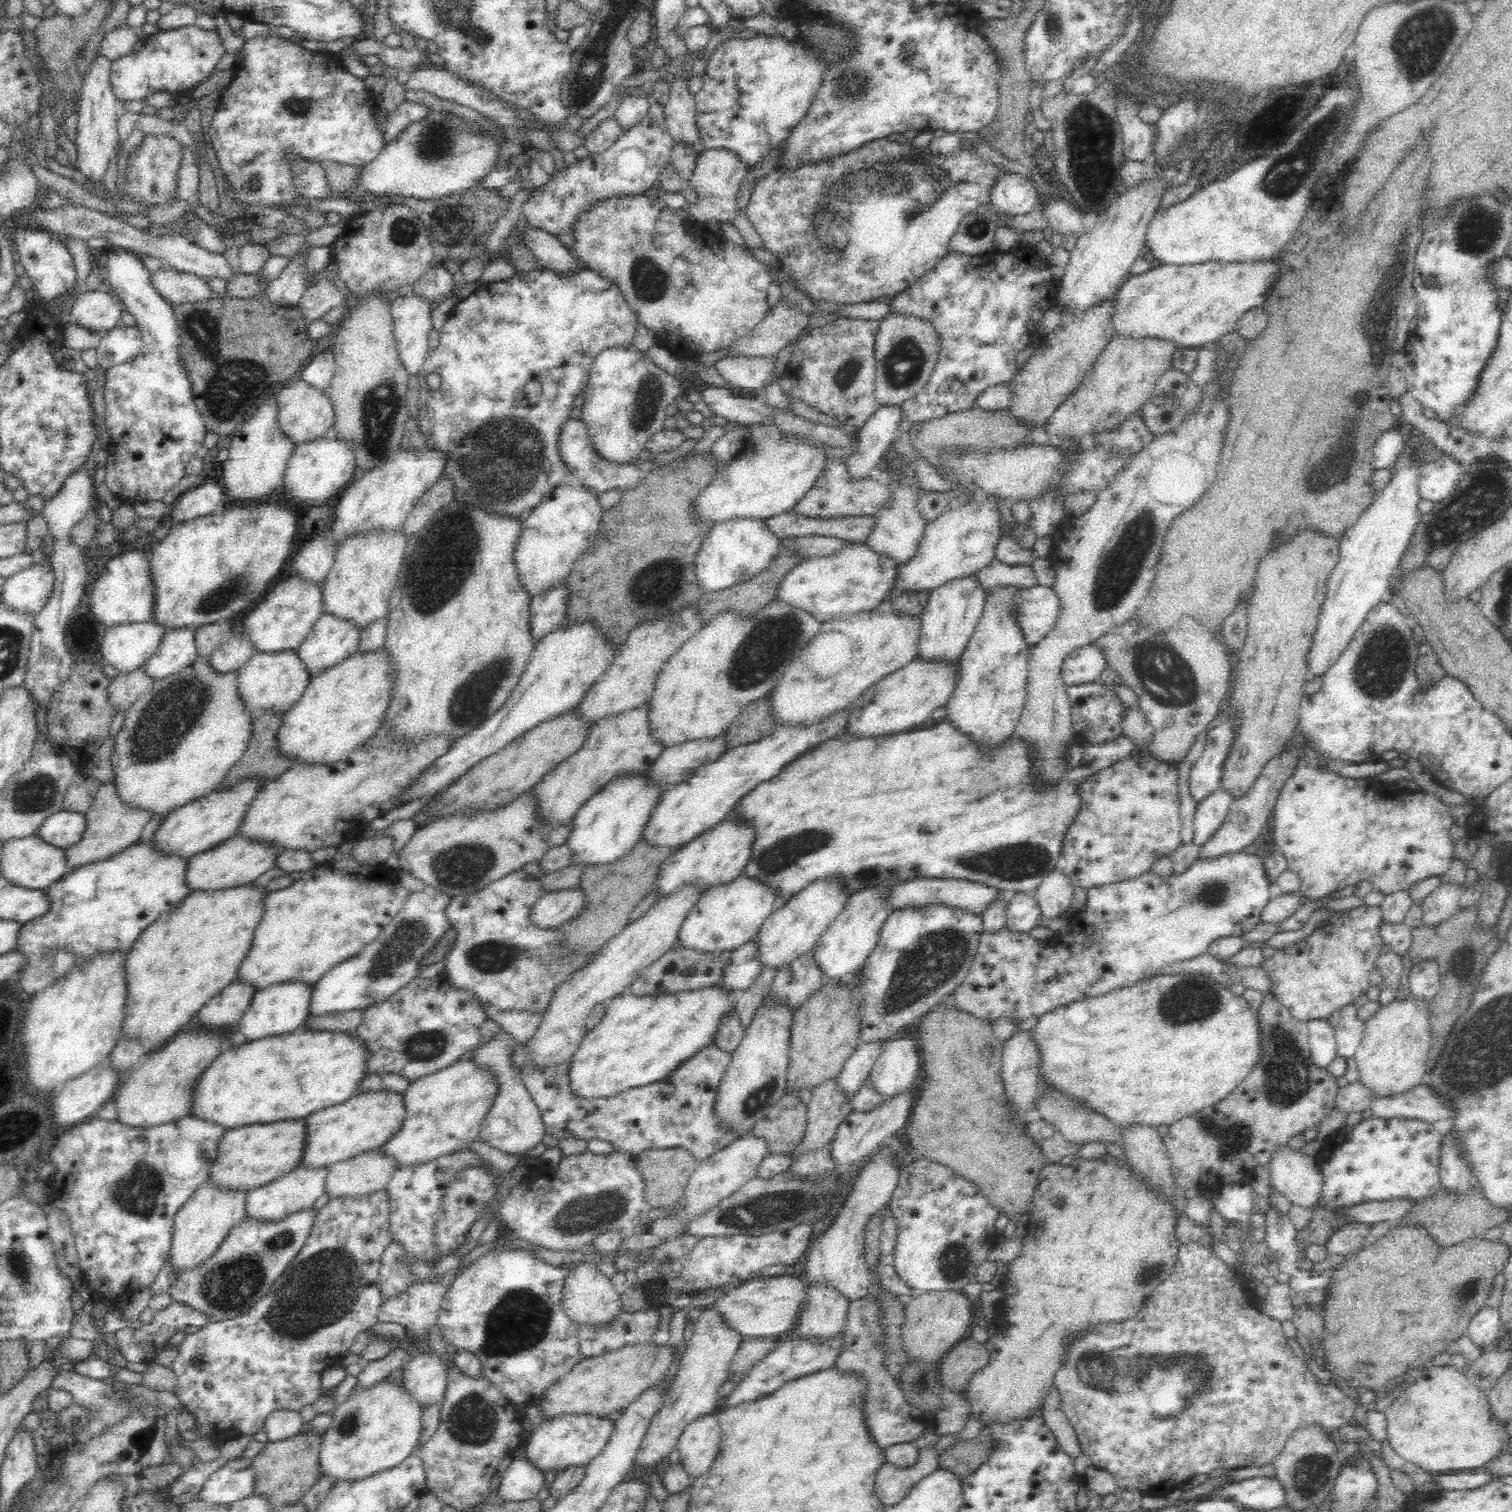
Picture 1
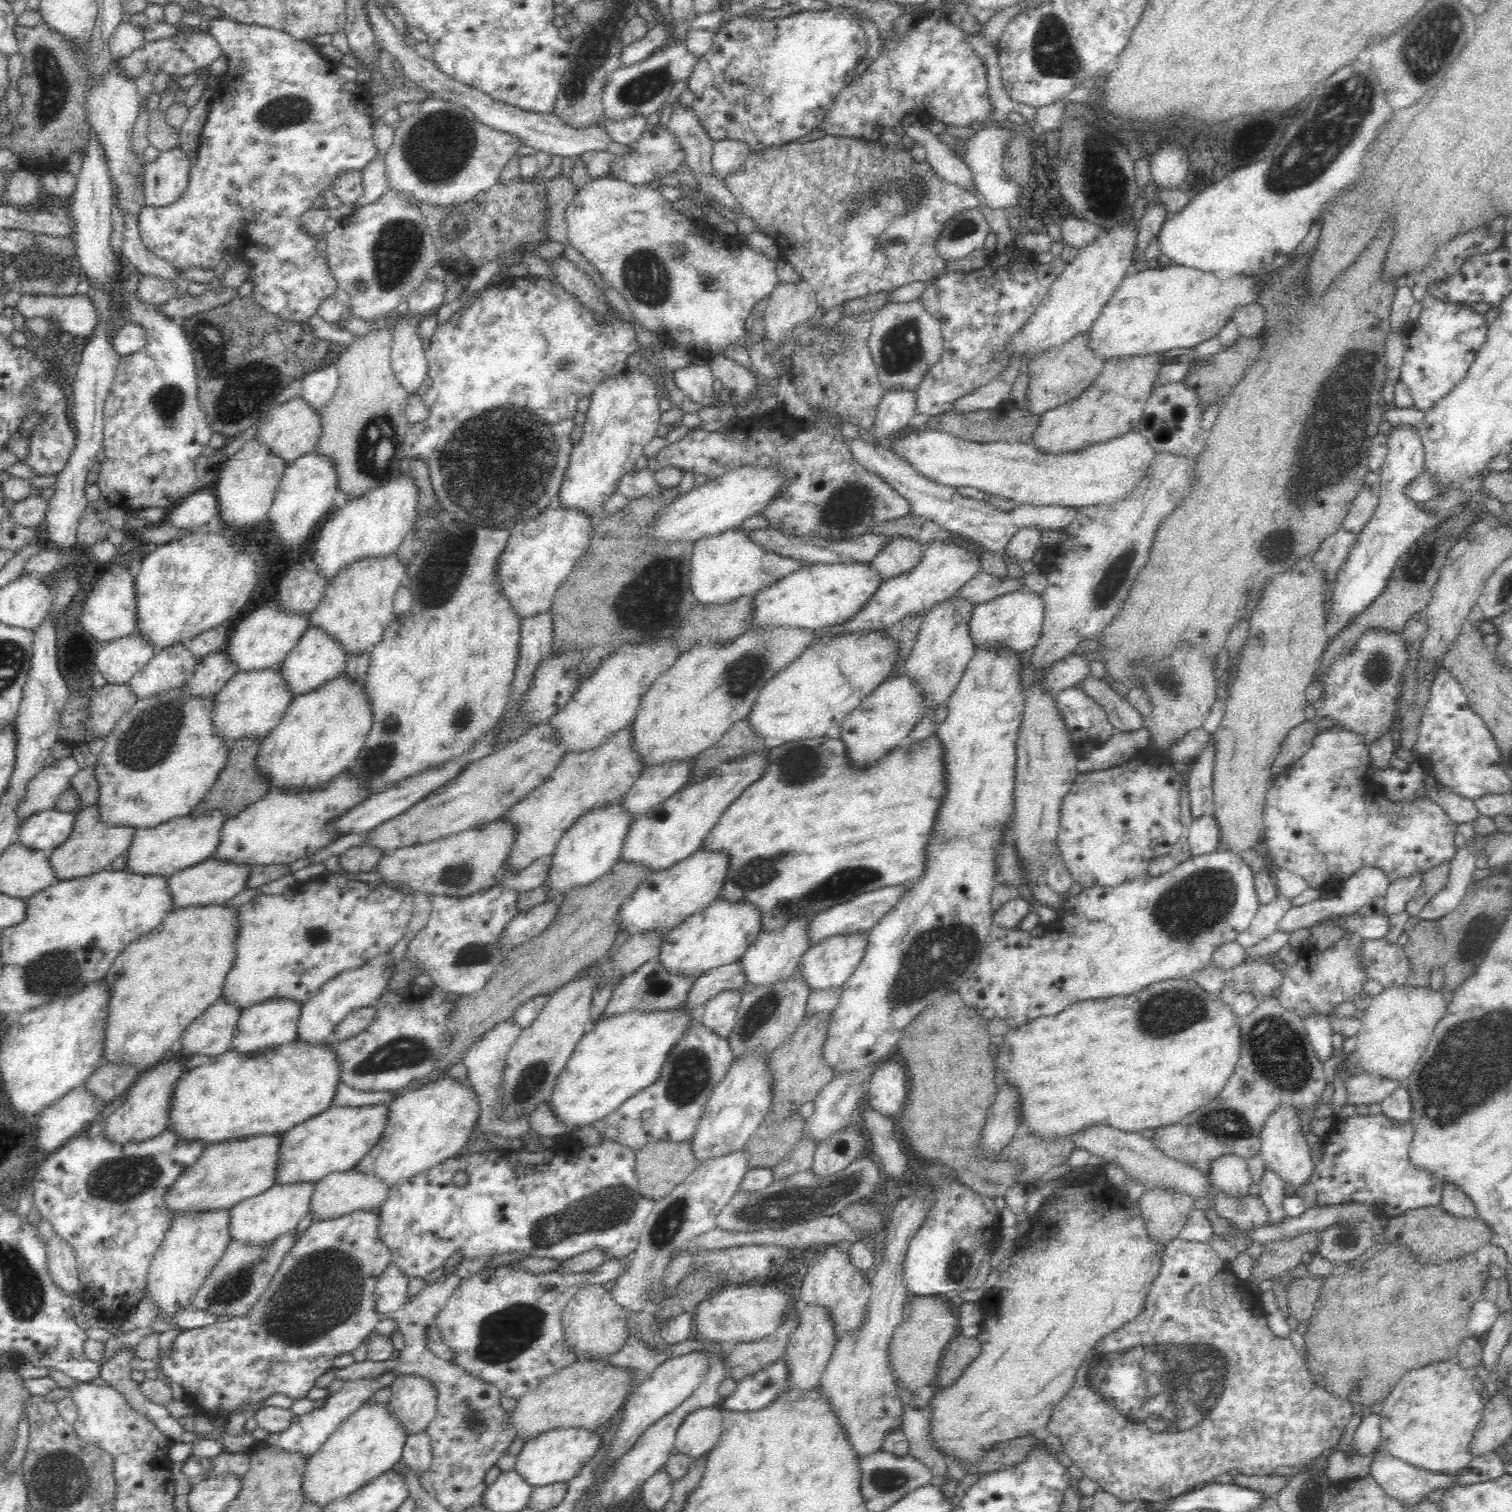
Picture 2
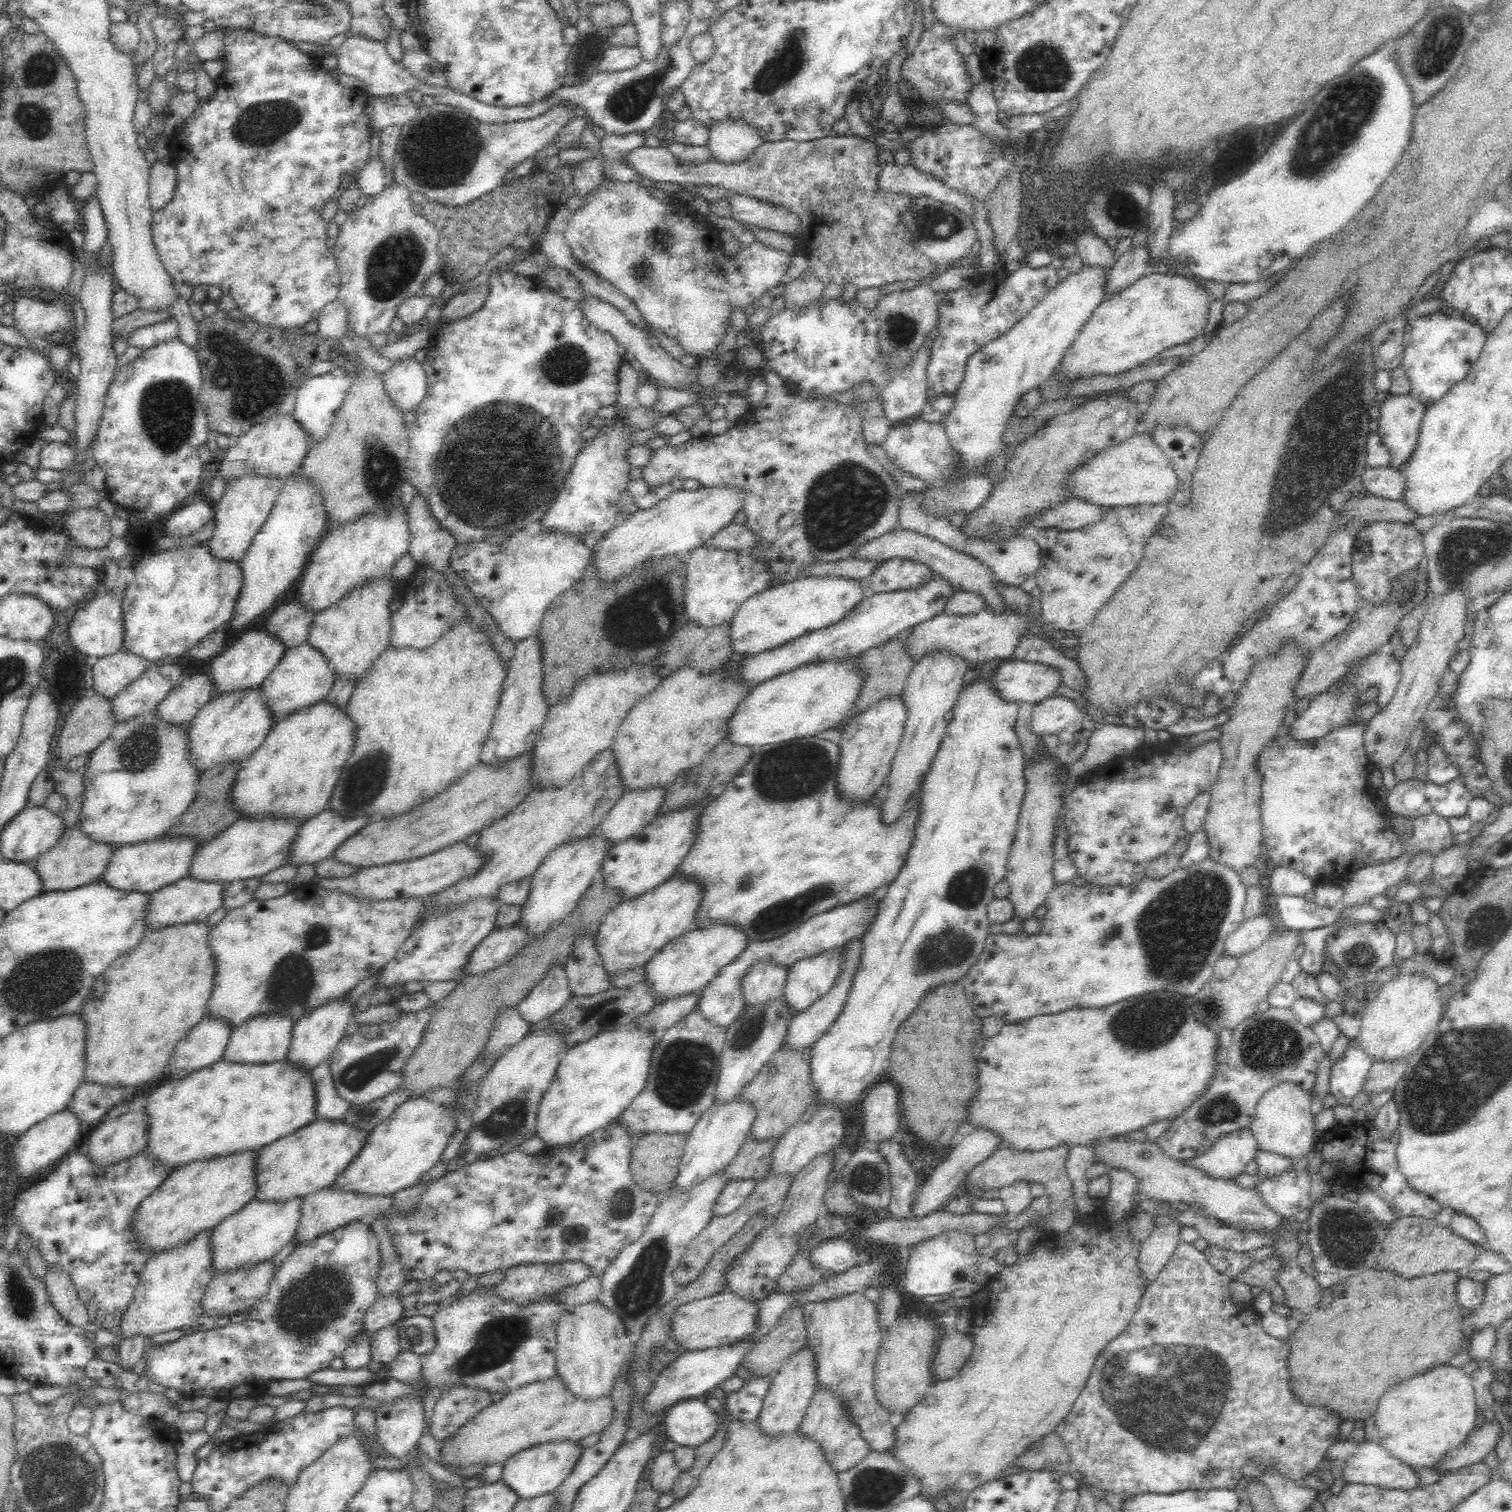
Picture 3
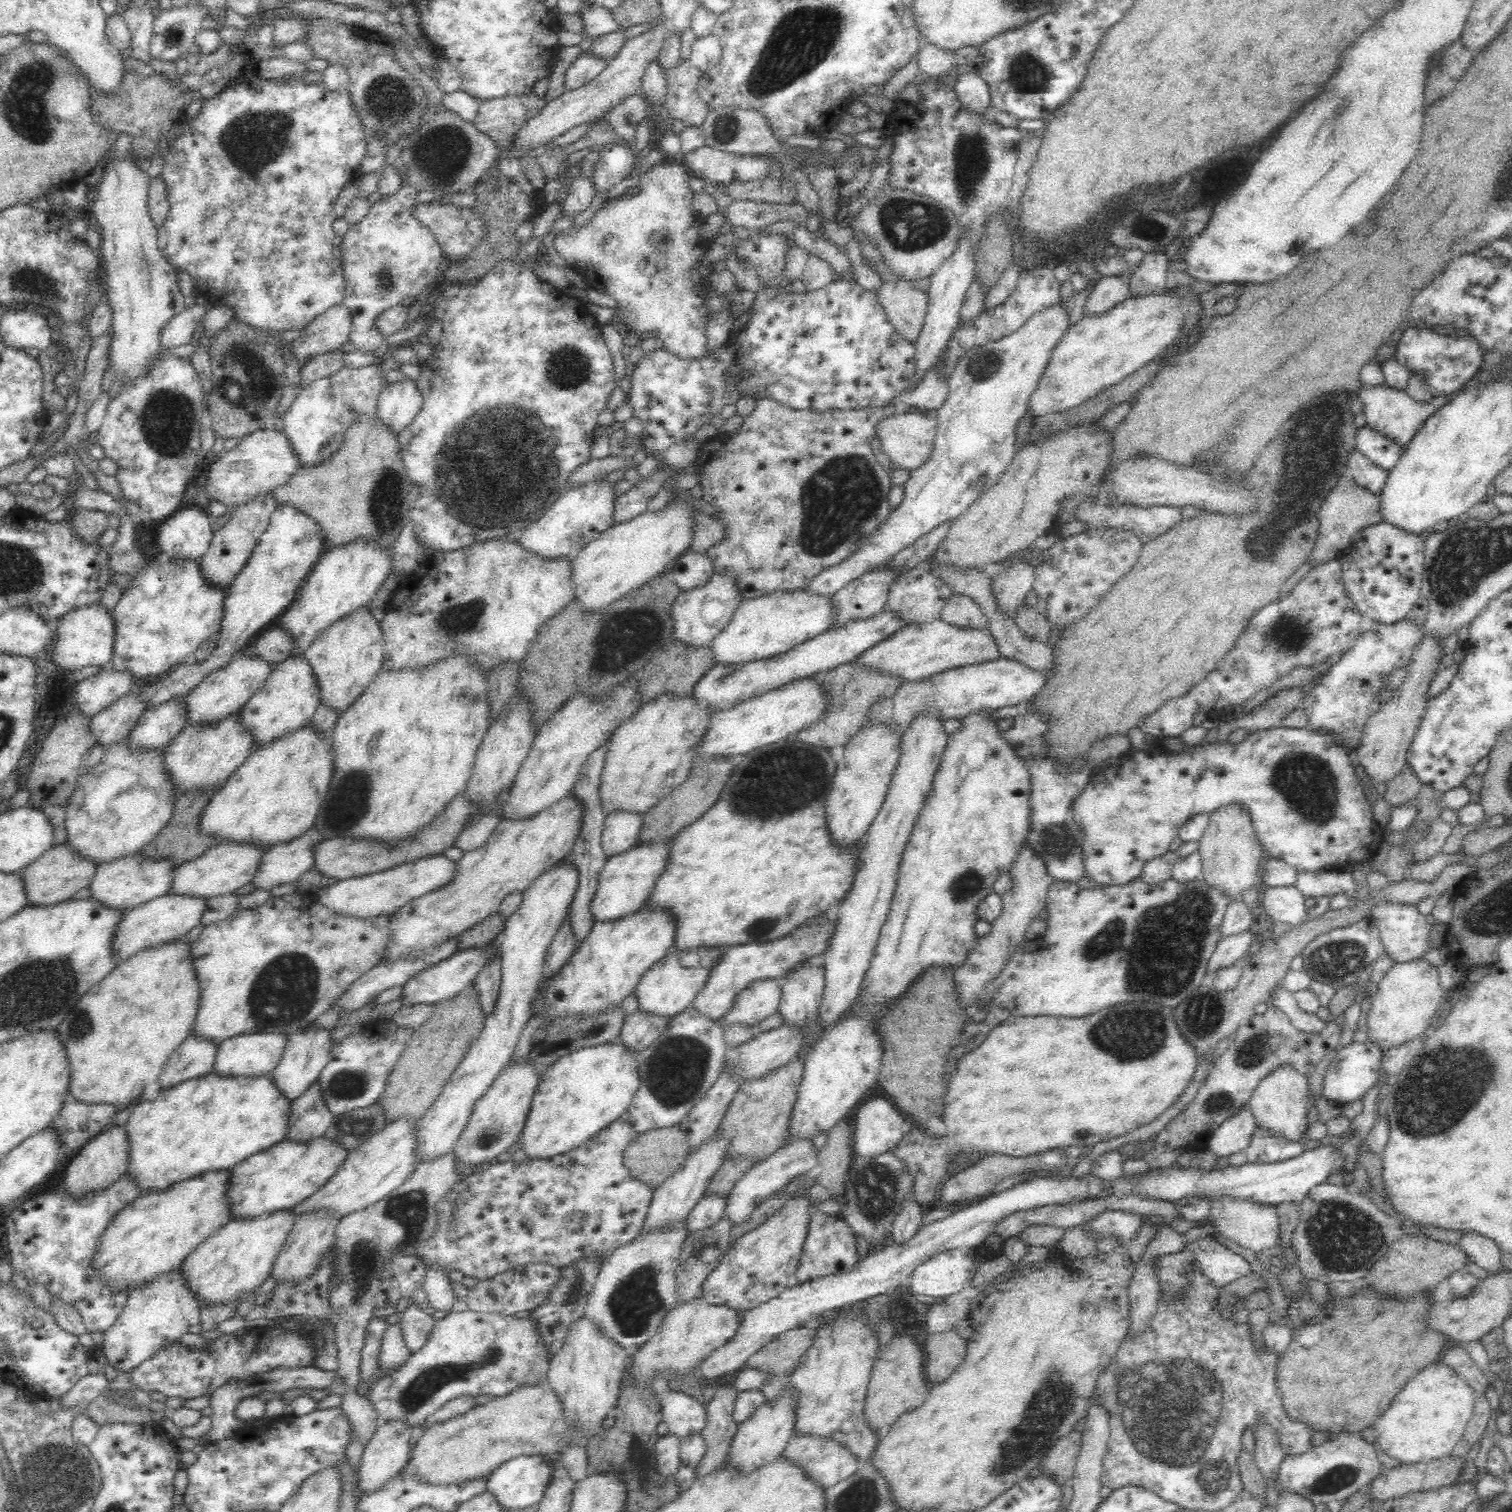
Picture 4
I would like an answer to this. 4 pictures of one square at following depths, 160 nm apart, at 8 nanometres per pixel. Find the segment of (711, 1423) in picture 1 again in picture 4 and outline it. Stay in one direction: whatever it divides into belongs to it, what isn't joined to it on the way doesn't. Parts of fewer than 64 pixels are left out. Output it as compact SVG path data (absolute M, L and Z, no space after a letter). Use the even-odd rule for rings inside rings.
M670 1391L670 1394L661 1398L662 1417L668 1425L669 1435L676 1439L686 1439L688 1436L701 1435L708 1425L707 1403L692 1398L683 1392Z

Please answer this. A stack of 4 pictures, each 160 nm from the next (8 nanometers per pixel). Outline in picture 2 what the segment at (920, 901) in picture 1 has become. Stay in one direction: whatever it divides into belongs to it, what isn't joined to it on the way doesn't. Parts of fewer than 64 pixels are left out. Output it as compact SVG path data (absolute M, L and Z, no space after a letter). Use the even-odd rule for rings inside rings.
M898 884L898 886L888 886L874 889L870 892L863 892L854 896L852 900L847 900L834 904L830 908L820 911L814 918L810 936L812 936L812 945L818 944L822 938L836 936L836 933L849 933L852 931L870 931L871 928L878 924L878 921L887 913L897 906L898 902L910 892L914 884Z

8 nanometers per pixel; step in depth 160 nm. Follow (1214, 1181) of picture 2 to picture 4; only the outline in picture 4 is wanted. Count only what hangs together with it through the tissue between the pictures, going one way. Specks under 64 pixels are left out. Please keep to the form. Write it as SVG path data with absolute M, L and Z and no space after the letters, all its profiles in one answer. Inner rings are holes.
M1249 1107L1244 1108L1214 1131L1207 1140L1206 1148L1214 1152L1217 1158L1230 1158L1234 1154L1245 1152L1252 1142L1252 1132L1256 1128L1254 1115Z

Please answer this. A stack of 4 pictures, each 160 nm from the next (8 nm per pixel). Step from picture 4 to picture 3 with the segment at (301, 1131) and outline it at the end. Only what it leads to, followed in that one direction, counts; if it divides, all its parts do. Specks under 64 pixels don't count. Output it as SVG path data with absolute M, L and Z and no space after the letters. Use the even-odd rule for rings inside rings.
M331 1055L312 1069L312 1079L318 1088L318 1102L316 1102L316 1119L344 1119L352 1105L346 1098L342 1098L334 1085L330 1070Z

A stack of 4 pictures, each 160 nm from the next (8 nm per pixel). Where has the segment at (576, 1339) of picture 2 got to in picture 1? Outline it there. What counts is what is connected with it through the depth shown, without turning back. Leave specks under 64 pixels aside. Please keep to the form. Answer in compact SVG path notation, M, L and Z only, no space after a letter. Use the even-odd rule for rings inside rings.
M576 1262L572 1268L567 1267L564 1285L562 1286L561 1306L565 1314L578 1326L580 1324L606 1324L610 1322L616 1314L620 1314L620 1298L614 1289L610 1278L606 1277L600 1269L598 1262Z

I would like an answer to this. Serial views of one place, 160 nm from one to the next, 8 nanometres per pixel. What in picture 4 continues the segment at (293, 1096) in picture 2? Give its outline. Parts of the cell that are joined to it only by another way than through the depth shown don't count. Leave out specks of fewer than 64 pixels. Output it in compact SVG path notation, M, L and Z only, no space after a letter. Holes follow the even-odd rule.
M212 1071L183 1080L172 1088L161 1089L156 1098L138 1100L131 1106L131 1115L125 1124L130 1137L127 1172L136 1177L144 1194L165 1189L170 1183L186 1180L201 1172L230 1169L245 1158L286 1139L292 1118L292 1104L294 1099L287 1097L279 1088L271 1072L250 1076L222 1075Z

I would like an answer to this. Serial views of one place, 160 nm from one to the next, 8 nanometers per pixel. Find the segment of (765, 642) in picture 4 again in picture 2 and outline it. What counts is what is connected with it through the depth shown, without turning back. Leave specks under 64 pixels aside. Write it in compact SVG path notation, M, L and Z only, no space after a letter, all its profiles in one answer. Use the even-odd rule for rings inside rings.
M850 561L849 563L812 563L800 565L800 568L789 572L786 576L779 578L770 586L756 593L754 611L754 622L752 627L760 625L786 625L792 627L804 627L815 630L844 624L856 616L862 608L878 592L882 584L882 573L874 569L871 561Z

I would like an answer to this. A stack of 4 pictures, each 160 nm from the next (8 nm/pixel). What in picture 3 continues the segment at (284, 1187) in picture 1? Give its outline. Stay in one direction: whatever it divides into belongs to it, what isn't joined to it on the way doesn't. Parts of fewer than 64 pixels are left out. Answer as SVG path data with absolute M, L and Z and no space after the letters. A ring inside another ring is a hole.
M303 1196L286 1200L252 1199L234 1214L222 1219L213 1228L214 1272L220 1269L235 1269L273 1257L296 1235L303 1200Z

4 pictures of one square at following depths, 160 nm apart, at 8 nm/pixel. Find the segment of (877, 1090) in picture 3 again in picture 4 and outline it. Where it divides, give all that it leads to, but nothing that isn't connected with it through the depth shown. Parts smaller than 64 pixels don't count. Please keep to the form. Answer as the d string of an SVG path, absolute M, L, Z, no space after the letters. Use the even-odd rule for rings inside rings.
M876 1095L858 1108L853 1131L853 1152L862 1157L876 1156L894 1148L903 1137L902 1113L886 1096Z

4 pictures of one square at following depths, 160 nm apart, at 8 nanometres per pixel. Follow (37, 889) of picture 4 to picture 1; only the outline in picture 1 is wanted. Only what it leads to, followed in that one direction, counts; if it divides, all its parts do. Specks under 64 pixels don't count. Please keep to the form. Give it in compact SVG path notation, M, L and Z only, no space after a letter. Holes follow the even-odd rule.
M110 781L98 788L94 803L85 813L85 816L88 825L83 840L74 847L65 850L71 869L89 862L105 859L139 841L144 827L153 818L153 810L127 804L120 796L116 781Z

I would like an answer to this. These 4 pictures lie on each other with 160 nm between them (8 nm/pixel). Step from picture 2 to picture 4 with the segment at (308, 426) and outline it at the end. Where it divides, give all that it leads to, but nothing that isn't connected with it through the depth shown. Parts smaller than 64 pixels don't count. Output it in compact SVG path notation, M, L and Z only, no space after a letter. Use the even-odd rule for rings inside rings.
M255 428L210 466L206 486L208 496L227 507L233 507L255 494L272 491L286 484L300 468L300 457L284 429Z

